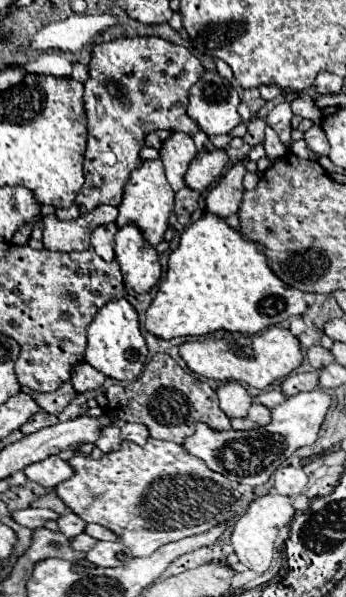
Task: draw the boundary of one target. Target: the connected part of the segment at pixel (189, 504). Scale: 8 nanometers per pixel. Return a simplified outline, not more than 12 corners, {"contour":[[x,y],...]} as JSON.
{"contour":[[181,445],[79,455],[57,497],[149,557],[241,499]]}

